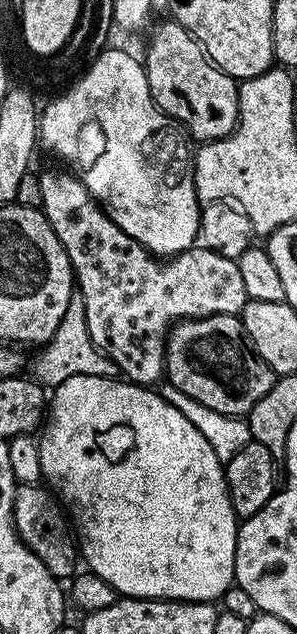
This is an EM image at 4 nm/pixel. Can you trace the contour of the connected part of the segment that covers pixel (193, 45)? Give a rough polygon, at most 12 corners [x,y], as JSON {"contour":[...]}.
{"contour":[[187,28],[143,53],[155,104],[202,143],[228,138],[238,79]]}

